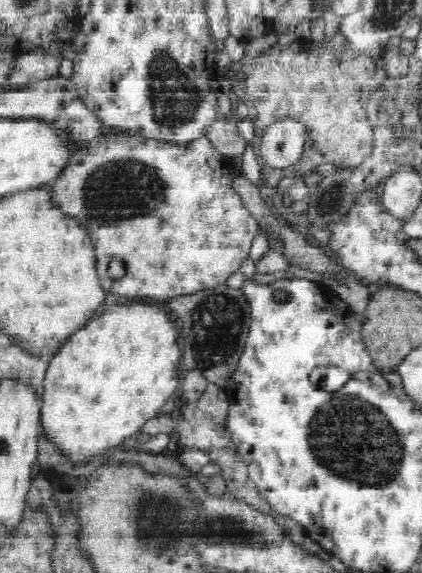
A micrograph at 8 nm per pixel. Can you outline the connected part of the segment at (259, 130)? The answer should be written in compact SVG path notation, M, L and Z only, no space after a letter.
M338 30L336 34L332 37L324 37L324 41L320 46L320 50L316 50L314 45L311 44L310 39L302 38L300 40L295 40L293 43L289 44L287 47L282 47L280 49L271 49L268 52L262 53L260 56L251 57L245 55L241 60L242 63L242 72L245 76L245 97L248 102L249 106L249 117L251 118L252 122L254 123L254 128L256 128L256 138L254 138L254 142L250 142L250 144L254 144L252 150L254 154L258 154L258 158L260 158L261 153L261 146L258 146L258 142L262 140L262 134L264 134L265 128L270 126L276 120L280 120L282 118L295 118L303 123L306 126L306 142L305 147L303 148L303 152L301 153L301 157L298 159L296 164L292 164L292 166L287 166L286 168L280 170L284 173L284 177L293 177L299 175L306 175L312 173L312 170L316 168L316 166L320 166L320 164L335 164L339 167L355 167L359 164L362 164L370 154L372 154L373 148L373 126L372 123L369 121L367 112L366 112L366 105L369 101L370 95L372 93L379 93L381 92L381 86L387 85L390 86L389 76L386 74L386 69L384 69L384 59L381 56L366 56L360 55L354 51L354 47L352 47L352 43L346 38L346 35Z

